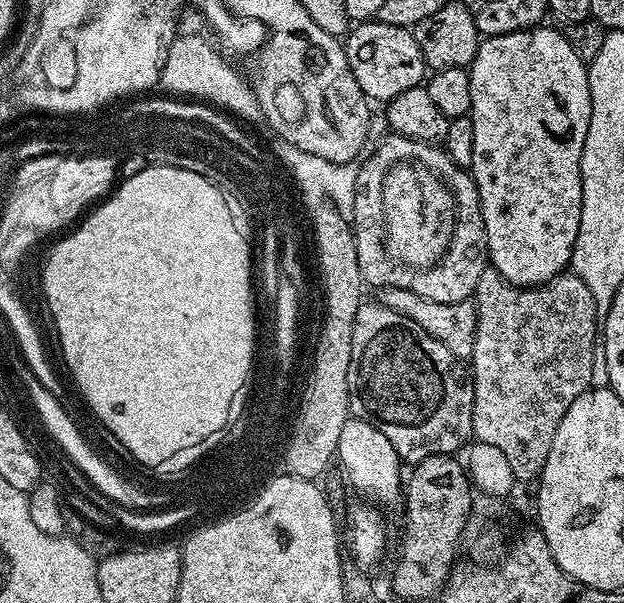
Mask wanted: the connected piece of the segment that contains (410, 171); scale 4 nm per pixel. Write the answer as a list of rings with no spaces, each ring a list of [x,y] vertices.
[[[407,160],[391,168],[382,181],[384,240],[412,262],[432,260],[454,234],[454,197],[441,177],[428,166]]]

